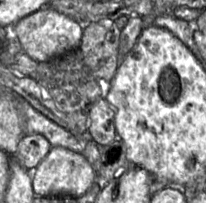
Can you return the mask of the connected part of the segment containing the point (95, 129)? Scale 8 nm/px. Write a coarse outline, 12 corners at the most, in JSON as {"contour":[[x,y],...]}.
{"contour":[[101,97],[89,116],[89,139],[101,147],[118,138],[115,111]]}

